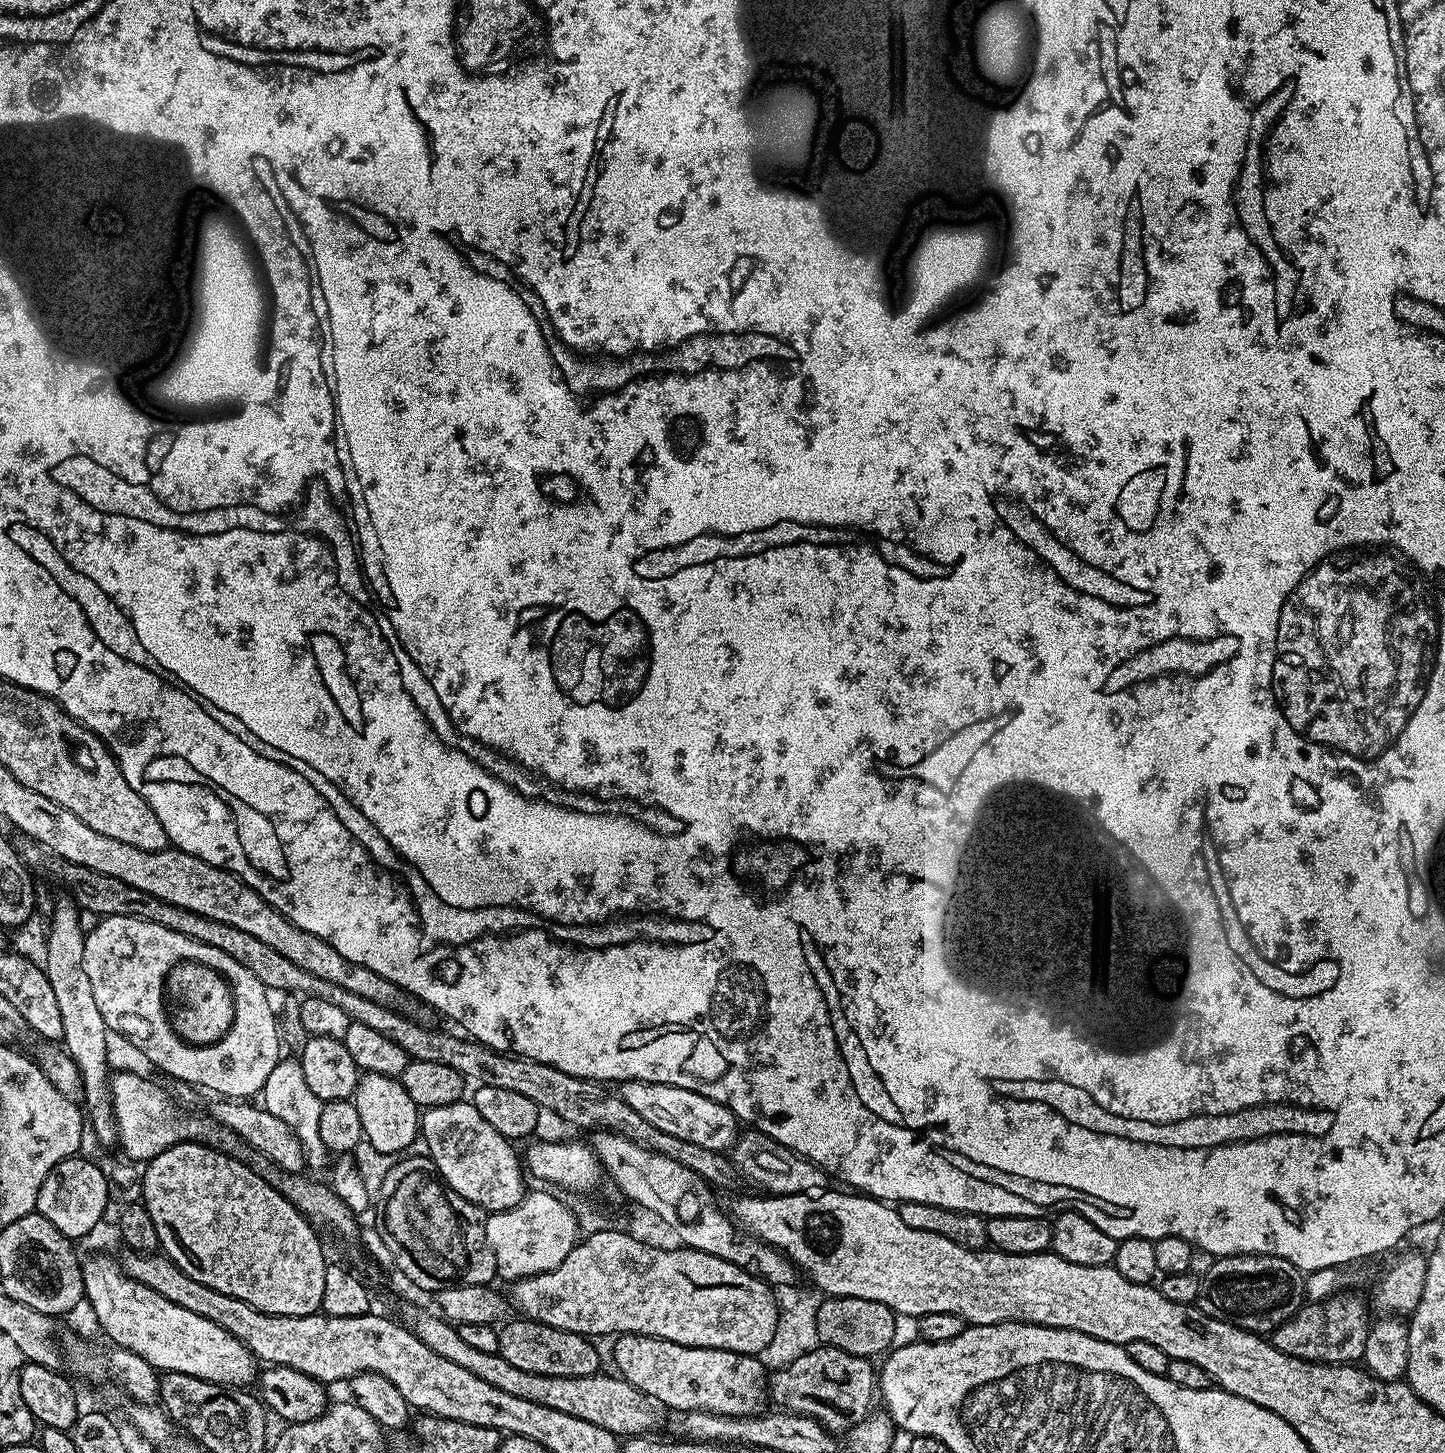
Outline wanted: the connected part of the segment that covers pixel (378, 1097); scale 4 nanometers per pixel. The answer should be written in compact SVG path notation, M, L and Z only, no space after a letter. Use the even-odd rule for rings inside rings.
M373 1072L363 1073L356 1087L354 1103L358 1110L358 1118L362 1118L364 1139L368 1140L375 1149L385 1154L397 1155L407 1153L409 1151L407 1148L415 1140L417 1143L421 1135L422 1112L416 1107L414 1098L406 1094L406 1090L401 1086L397 1077Z

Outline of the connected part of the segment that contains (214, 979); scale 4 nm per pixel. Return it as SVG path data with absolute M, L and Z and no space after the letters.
M184 961L172 968L165 980L165 1005L172 1029L182 1040L196 1045L213 1044L224 1037L236 1013L225 978L199 961Z

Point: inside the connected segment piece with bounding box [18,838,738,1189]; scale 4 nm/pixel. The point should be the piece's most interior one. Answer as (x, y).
(589, 1104)

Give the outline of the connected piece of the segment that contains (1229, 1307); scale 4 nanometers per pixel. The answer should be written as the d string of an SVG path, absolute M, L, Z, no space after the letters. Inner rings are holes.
M1222 1256L1200 1277L1195 1307L1247 1332L1270 1334L1304 1307L1305 1273L1277 1256Z

